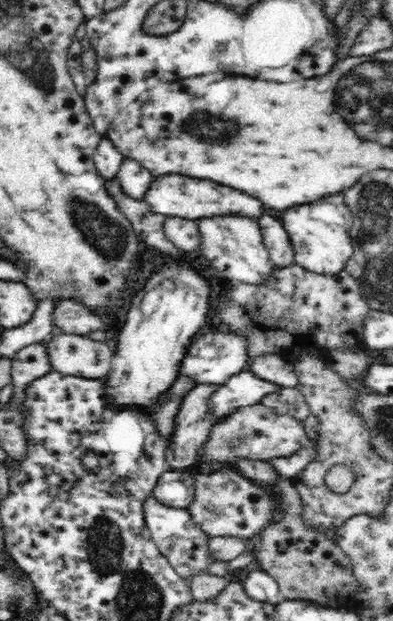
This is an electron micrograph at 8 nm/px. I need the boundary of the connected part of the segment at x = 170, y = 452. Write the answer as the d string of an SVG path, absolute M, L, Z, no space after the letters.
M219 383L213 385L195 385L183 398L181 407L178 408L174 418L175 429L170 439L169 447L166 447L165 455L167 463L173 468L181 470L197 462L198 452L204 442L208 442L209 429L215 425L210 413L210 402L207 401L218 390Z

